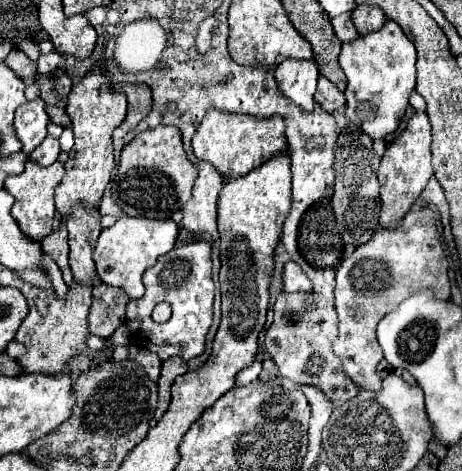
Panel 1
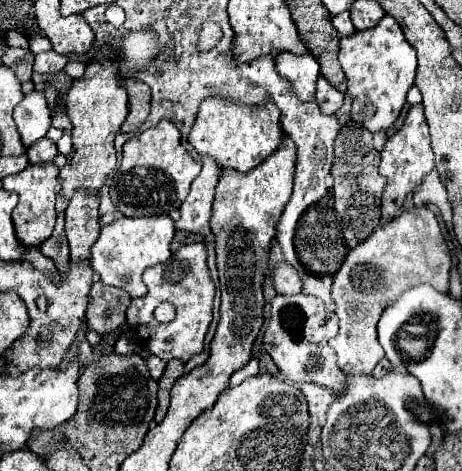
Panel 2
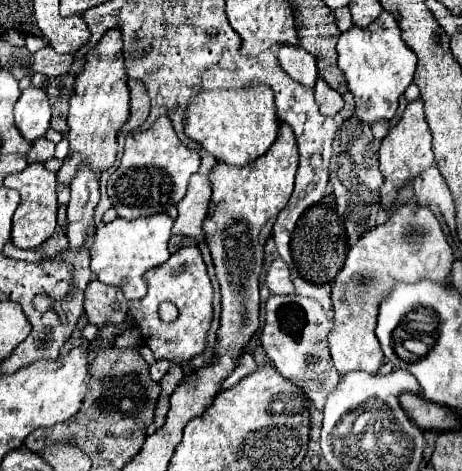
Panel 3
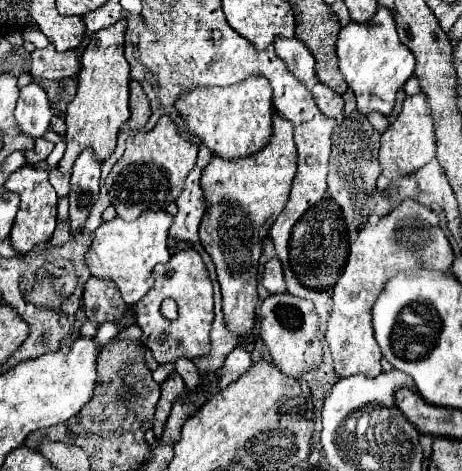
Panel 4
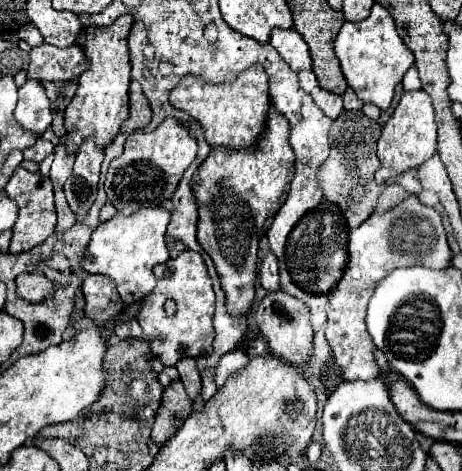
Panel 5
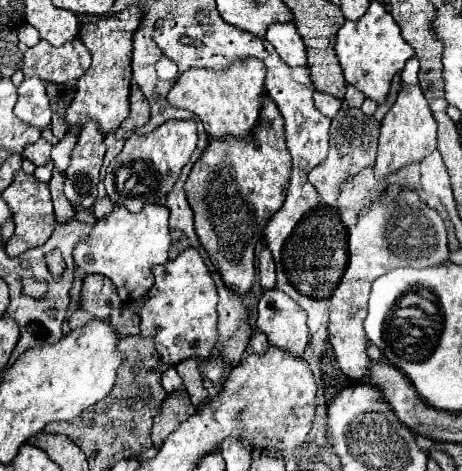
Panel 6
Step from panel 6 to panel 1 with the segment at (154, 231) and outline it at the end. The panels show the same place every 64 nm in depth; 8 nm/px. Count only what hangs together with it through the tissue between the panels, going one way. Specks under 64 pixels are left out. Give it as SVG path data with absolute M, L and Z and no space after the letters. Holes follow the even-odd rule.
M130 216L118 218L114 226L104 228L100 232L98 244L94 248L94 260L98 266L100 280L108 286L118 286L126 290L130 298L144 296L142 274L148 270L148 266L156 264L156 258L160 254L166 254L168 250L174 248L178 230L180 228L174 220L150 220L150 218L130 218Z

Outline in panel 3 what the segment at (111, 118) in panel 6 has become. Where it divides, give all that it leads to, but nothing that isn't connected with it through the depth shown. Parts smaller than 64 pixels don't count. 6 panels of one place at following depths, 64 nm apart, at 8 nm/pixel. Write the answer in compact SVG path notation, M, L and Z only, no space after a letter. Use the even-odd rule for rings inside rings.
M108 30L102 40L92 48L86 56L86 64L82 74L76 76L74 92L70 96L70 110L68 110L68 140L70 140L70 154L64 160L62 168L58 170L58 182L70 184L76 176L78 164L88 164L92 172L98 176L108 170L116 160L116 134L122 124L128 120L128 86L126 86L126 68L122 56L122 38L120 32Z

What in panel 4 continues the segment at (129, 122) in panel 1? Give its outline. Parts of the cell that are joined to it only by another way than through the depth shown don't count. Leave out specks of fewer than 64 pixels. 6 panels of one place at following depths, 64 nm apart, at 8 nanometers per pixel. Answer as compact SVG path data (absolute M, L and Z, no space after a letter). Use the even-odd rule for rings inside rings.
M130 80L130 120L122 126L124 132L136 132L140 128L144 128L144 124L150 118L150 102L140 86L140 82Z

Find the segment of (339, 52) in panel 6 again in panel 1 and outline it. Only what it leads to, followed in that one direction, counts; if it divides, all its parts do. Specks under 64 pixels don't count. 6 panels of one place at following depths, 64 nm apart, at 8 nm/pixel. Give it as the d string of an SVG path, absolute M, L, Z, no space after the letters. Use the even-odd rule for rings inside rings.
M386 22L380 32L358 36L352 44L342 44L340 66L346 74L346 118L372 140L386 138L400 126L410 94L416 88L416 48L396 22Z

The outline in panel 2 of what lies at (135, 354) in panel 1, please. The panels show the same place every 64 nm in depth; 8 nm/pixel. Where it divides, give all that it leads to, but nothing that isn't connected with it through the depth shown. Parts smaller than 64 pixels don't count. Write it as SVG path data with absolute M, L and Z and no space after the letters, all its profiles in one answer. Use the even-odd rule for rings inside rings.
M148 356L148 358L144 358L144 362L146 362L148 370L150 370L152 380L158 380L162 376L164 368L166 368L166 362L162 358L158 358L158 356Z

